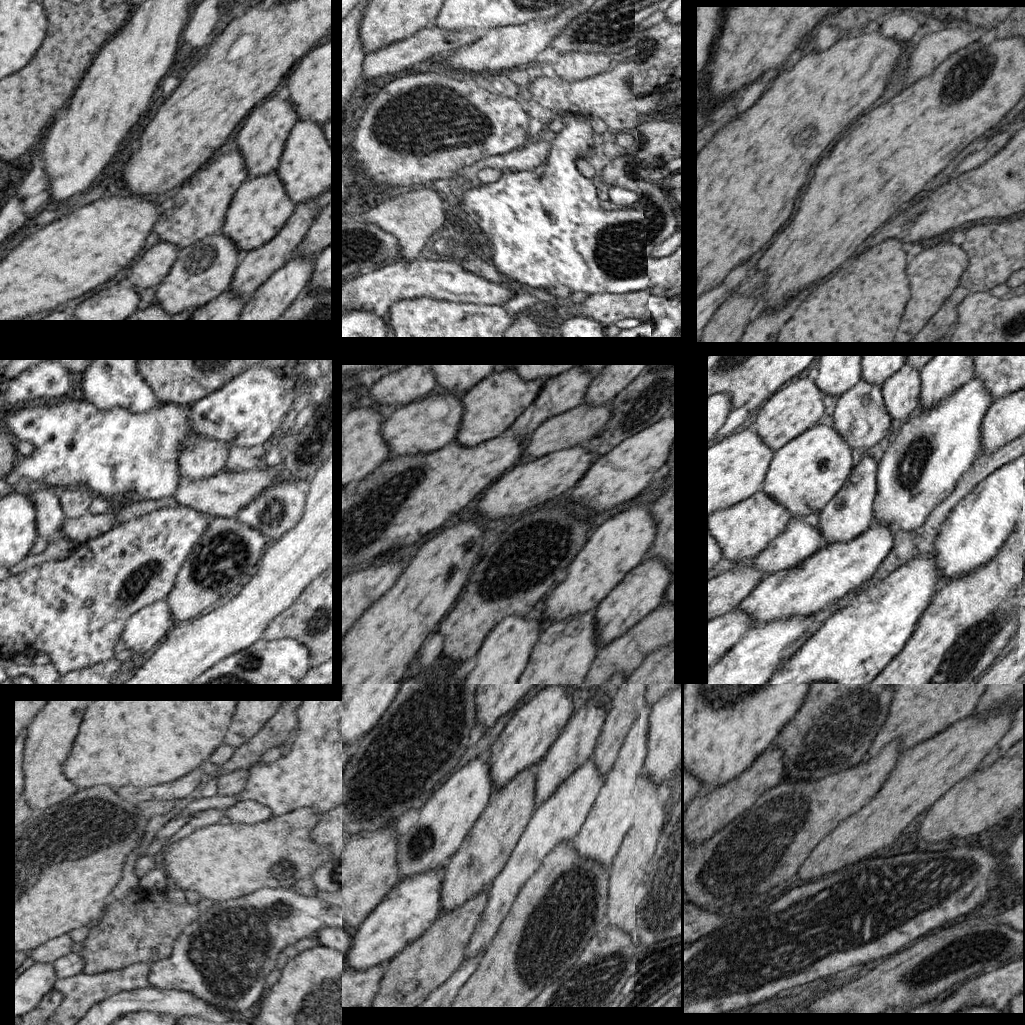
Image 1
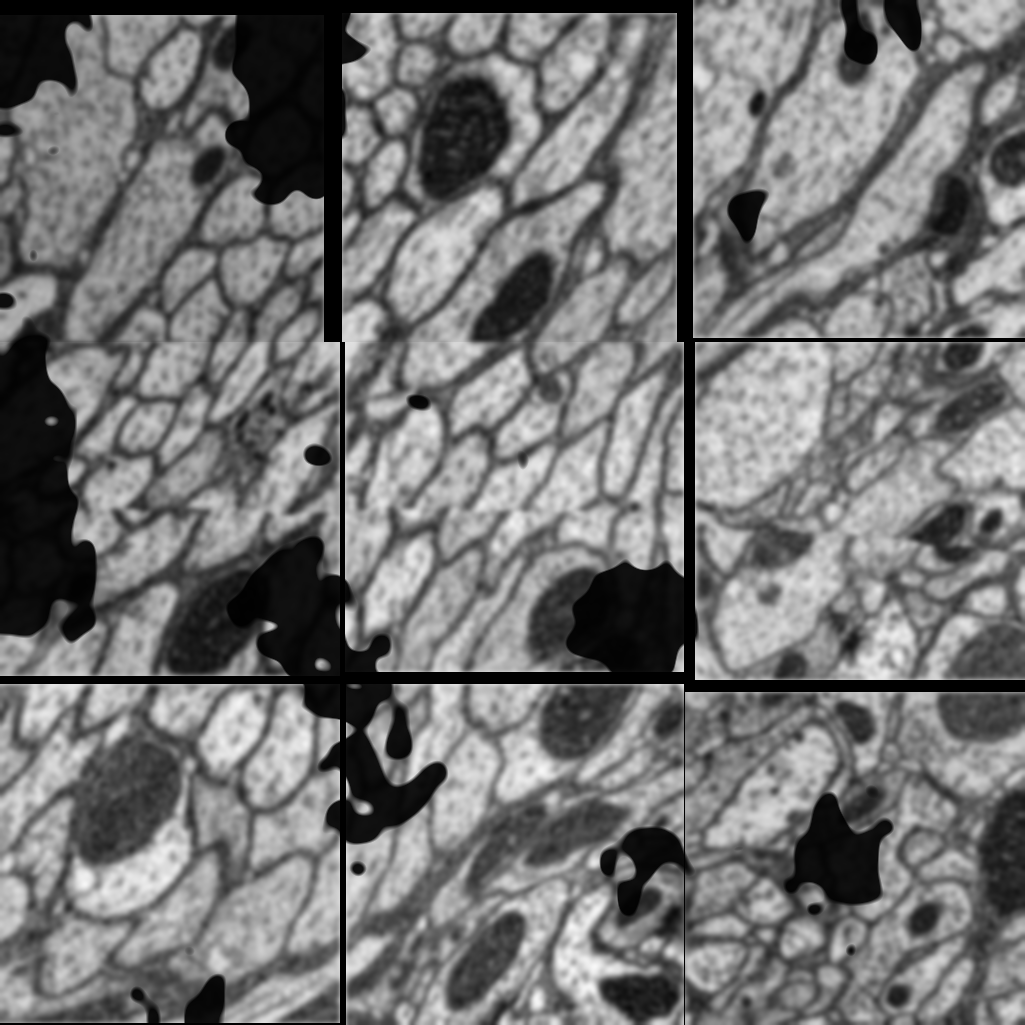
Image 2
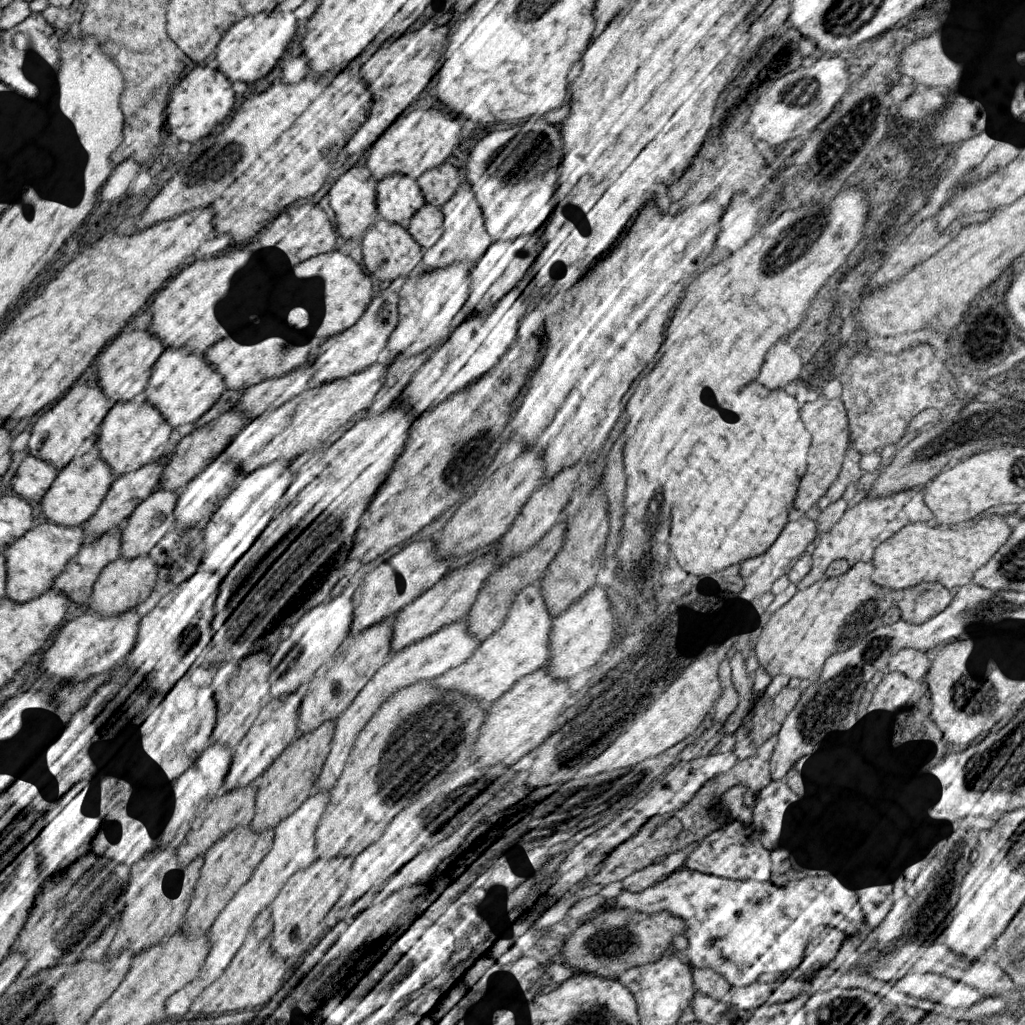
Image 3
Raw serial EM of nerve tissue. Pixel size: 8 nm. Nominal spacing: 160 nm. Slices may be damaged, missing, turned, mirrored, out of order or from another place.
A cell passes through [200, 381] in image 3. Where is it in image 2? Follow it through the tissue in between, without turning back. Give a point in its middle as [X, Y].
[198, 321]

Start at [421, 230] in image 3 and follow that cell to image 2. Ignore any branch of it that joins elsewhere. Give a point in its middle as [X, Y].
[395, 109]

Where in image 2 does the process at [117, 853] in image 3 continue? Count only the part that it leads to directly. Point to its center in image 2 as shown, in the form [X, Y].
[288, 751]

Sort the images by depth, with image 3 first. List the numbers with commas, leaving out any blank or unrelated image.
3, 1, 2

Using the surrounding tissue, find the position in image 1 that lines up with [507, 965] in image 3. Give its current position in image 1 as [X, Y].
[570, 166]

